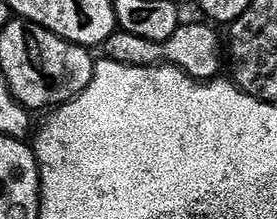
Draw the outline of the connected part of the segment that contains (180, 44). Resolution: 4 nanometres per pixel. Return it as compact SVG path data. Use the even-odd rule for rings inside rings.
M183 23L162 45L151 43L151 39L139 39L139 35L127 35L123 32L112 33L107 42L108 60L117 67L151 67L160 65L173 65L182 69L189 77L197 81L214 80L221 65L223 67L223 43L217 37L218 30L212 24L189 25ZM217 32L217 33L216 33Z

